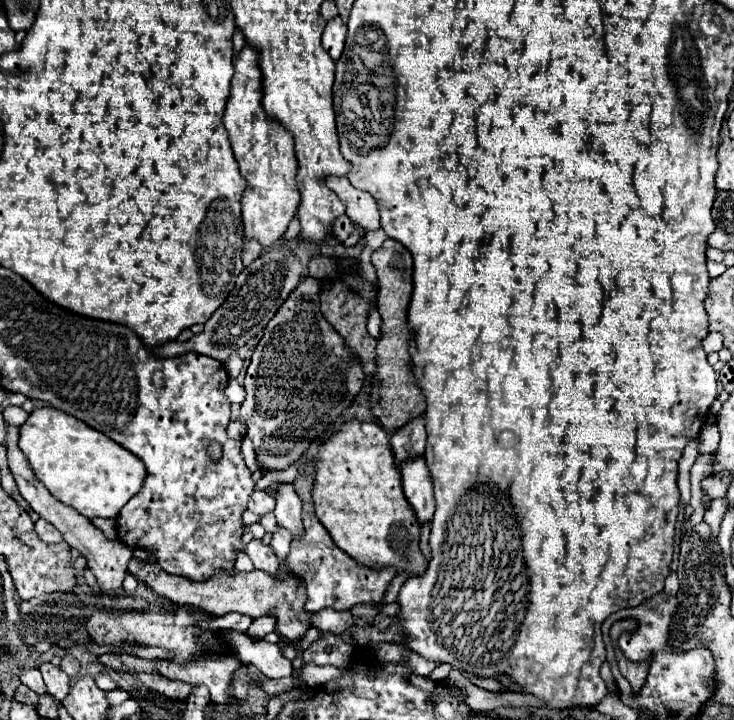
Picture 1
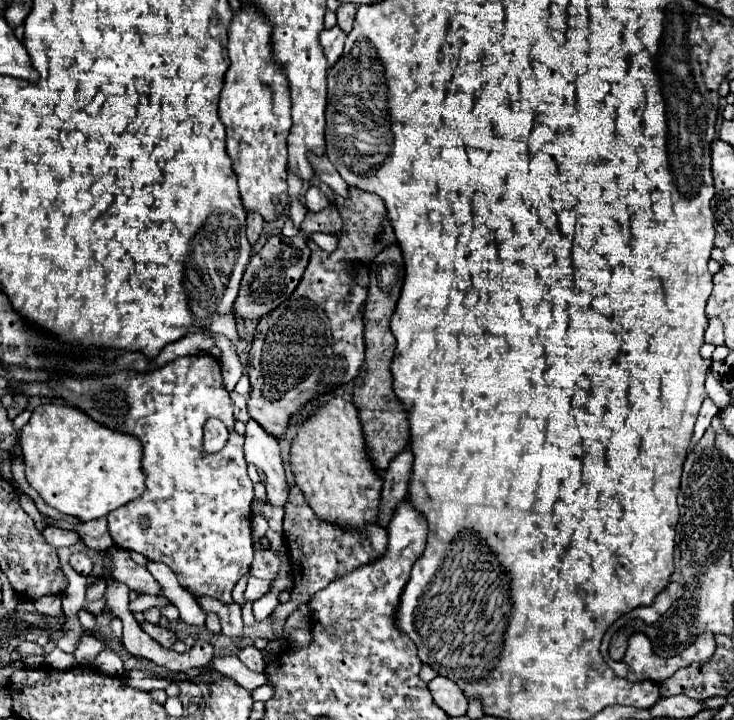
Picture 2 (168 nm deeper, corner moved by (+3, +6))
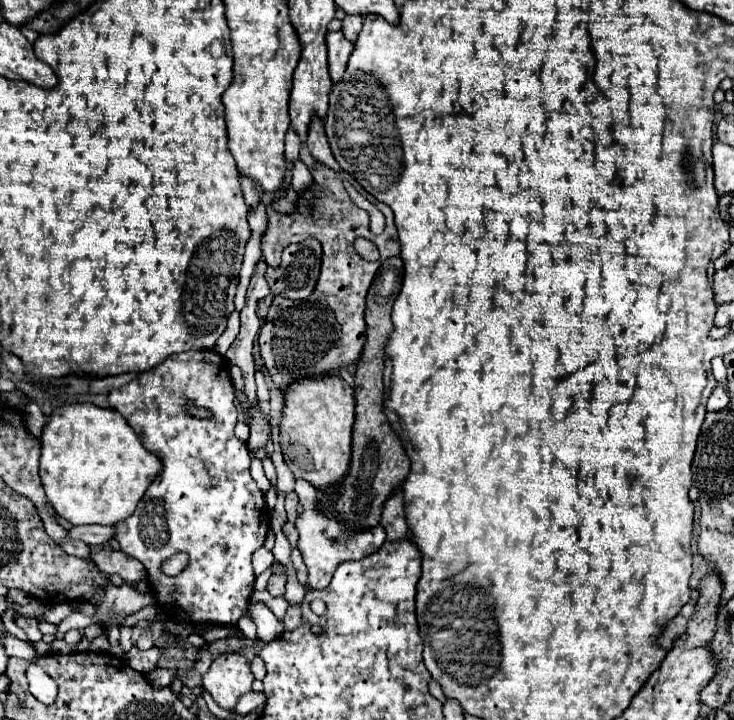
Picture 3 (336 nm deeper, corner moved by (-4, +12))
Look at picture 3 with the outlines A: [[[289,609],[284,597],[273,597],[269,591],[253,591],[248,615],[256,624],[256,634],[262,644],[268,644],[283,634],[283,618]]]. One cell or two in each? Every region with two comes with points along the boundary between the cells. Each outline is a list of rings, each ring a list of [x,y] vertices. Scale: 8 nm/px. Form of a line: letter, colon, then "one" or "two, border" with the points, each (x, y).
A: two, border (250, 601), (262, 601), (281, 621)

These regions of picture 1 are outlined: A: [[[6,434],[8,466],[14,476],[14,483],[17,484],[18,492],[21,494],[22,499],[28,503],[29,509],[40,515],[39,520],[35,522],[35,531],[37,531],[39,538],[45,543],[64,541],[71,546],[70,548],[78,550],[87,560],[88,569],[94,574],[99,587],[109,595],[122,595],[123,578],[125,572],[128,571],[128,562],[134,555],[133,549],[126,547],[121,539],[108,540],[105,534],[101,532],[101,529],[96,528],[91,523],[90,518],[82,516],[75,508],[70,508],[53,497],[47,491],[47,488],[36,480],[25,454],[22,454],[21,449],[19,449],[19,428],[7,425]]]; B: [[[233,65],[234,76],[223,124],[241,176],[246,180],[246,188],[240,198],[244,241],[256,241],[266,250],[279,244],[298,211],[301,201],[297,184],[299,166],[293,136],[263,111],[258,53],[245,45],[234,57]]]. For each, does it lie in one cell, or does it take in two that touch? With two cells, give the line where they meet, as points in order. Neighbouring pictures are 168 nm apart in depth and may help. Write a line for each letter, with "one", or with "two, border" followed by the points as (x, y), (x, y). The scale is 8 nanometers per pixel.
A: two, border (40, 518), (46, 519), (61, 534), (63, 540)
B: one

